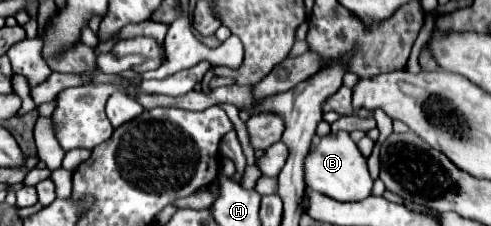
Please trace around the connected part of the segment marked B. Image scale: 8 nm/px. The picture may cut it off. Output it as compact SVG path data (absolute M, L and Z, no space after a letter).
M347 132L315 138L313 144L315 146L305 158L305 182L309 188L341 202L359 202L371 196L373 178L367 168L367 158L359 152L357 144L349 138Z

